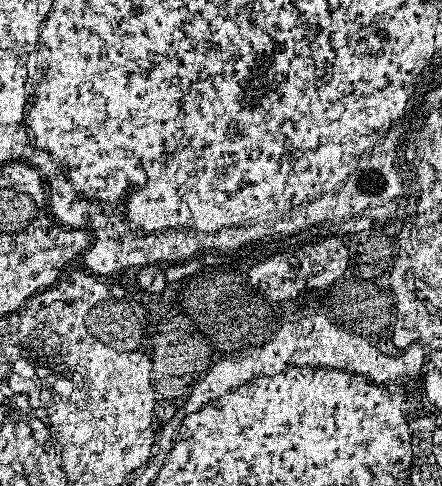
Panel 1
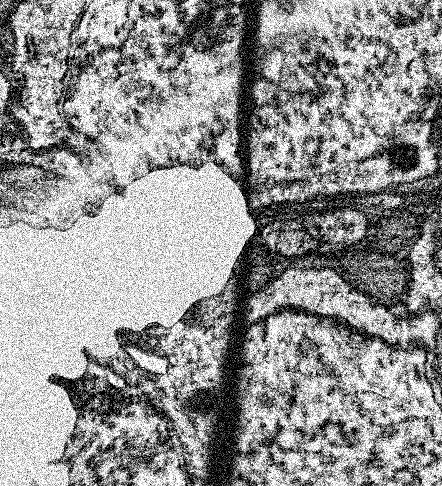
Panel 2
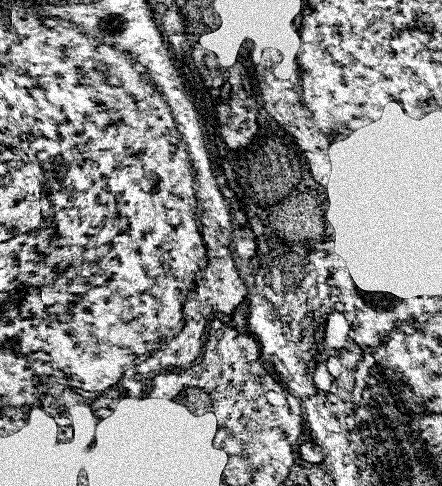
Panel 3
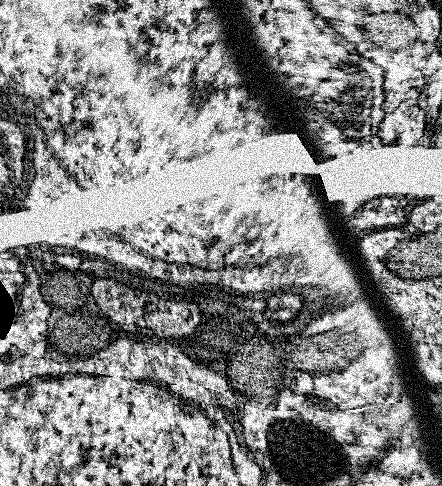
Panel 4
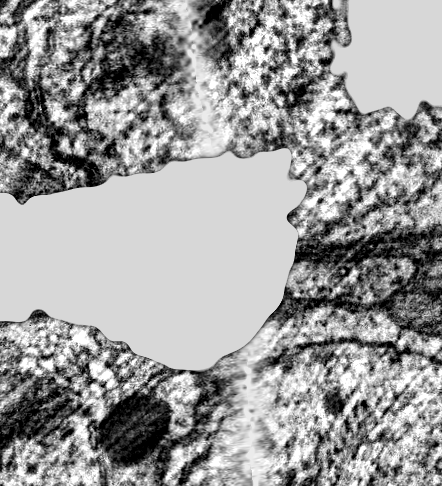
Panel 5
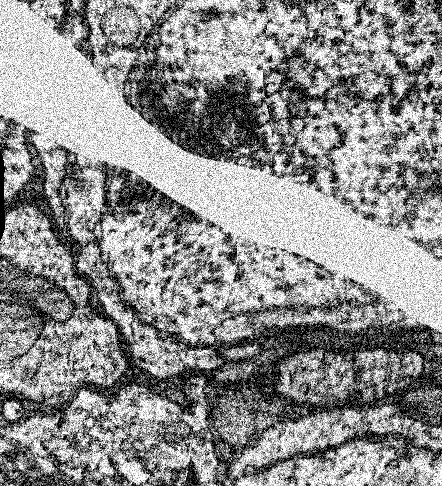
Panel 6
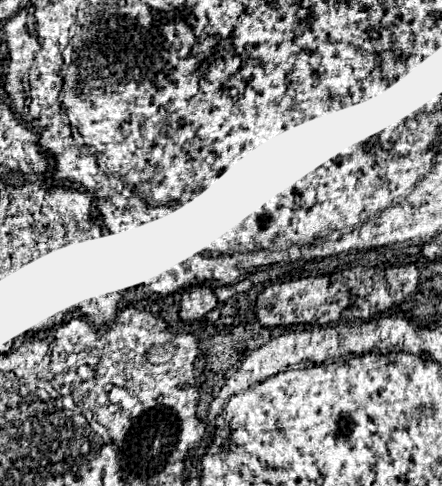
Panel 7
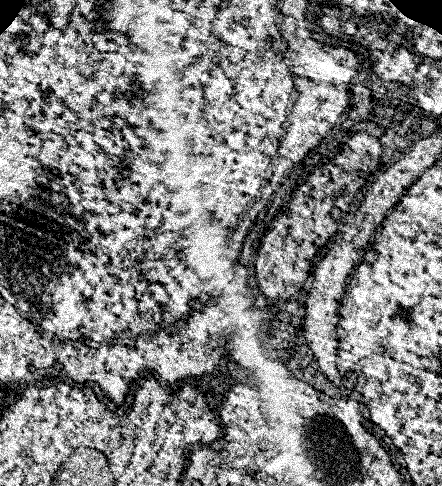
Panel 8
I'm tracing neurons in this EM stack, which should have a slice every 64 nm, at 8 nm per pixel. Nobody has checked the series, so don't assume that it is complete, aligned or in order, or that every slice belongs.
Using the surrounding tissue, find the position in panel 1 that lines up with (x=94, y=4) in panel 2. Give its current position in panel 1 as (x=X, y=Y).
(x=58, y=11)

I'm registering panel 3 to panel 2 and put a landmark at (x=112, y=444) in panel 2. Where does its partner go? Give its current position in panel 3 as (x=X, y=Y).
(x=428, y=381)

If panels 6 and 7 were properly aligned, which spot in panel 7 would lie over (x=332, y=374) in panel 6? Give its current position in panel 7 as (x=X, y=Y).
(x=323, y=295)

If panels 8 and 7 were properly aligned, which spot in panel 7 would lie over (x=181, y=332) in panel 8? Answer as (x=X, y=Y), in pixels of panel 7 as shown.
(x=145, y=208)

